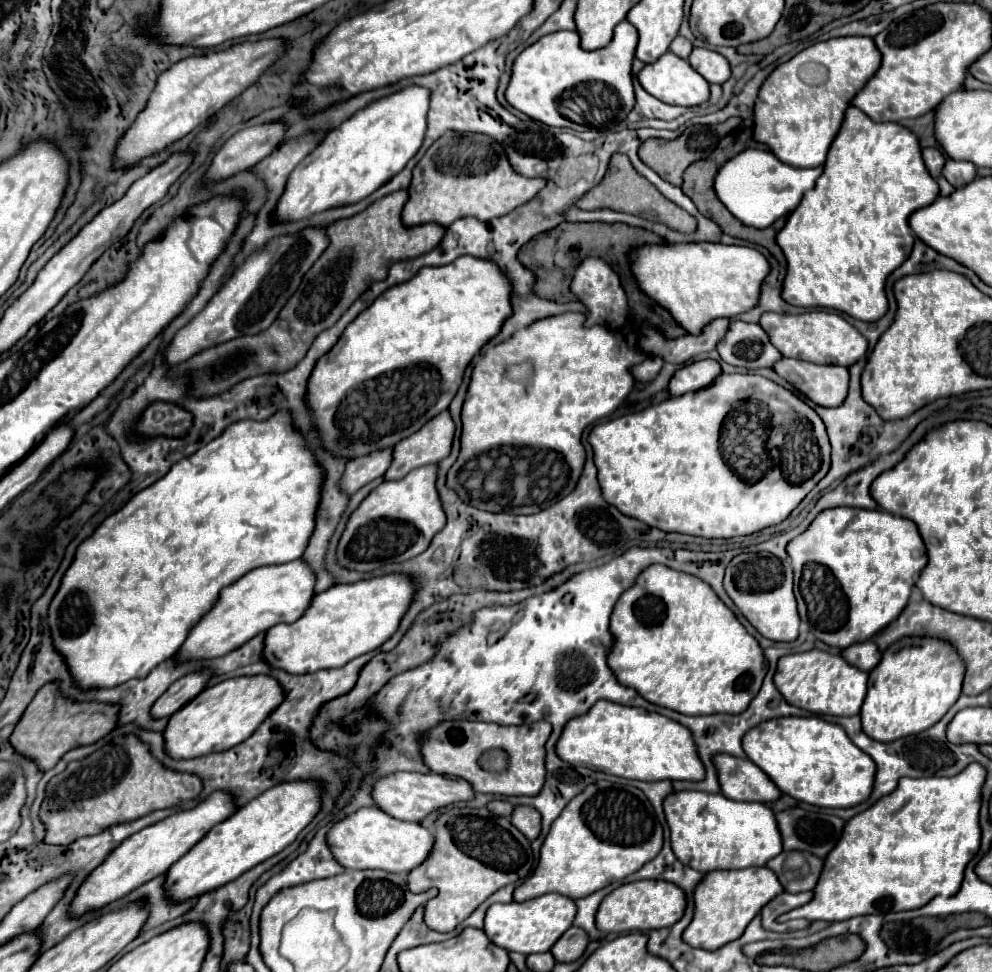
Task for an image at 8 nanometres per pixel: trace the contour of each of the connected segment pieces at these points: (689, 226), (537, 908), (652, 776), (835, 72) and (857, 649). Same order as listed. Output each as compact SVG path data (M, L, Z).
M612 154L608 170L606 170L602 182L598 186L594 186L592 190L588 190L588 194L584 194L584 198L576 200L574 206L582 208L582 210L612 208L612 210L618 210L618 212L642 216L642 218L652 220L652 222L662 220L672 230L678 230L678 232L684 232L684 234L690 234L690 232L696 230L696 220L686 210L682 210L680 206L676 206L674 202L670 202L668 198L664 198L644 176L640 176L632 168L628 156L624 156L624 154Z
M544 894L522 904L508 902L508 904L492 904L486 910L484 918L484 932L496 944L508 952L520 954L534 954L534 952L548 952L554 942L572 926L576 916L576 904L568 896L562 894Z
M608 700L596 702L592 710L588 710L588 714L580 714L566 722L556 742L556 754L572 766L584 766L590 770L598 770L604 774L614 774L630 780L654 782L654 780L702 780L704 778L704 766L696 754L696 746L688 728L662 714L646 712L644 708L614 704Z
M866 36L832 38L798 52L792 60L776 66L760 86L754 106L754 140L766 144L784 164L822 166L850 100L878 70L880 60L874 40Z
M862 642L856 646L848 646L848 650L842 650L842 656L854 664L860 670L872 670L872 666L876 666L880 662L880 652L878 646L874 642Z

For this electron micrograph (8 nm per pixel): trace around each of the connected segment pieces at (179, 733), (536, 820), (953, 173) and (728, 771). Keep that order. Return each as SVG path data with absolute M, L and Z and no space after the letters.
M240 676L206 688L178 712L174 712L164 728L164 750L174 760L190 760L220 750L230 750L252 736L268 714L282 702L284 692L274 678Z
M516 806L510 816L510 822L522 830L528 840L534 840L540 834L540 820L540 814L530 806Z
M948 160L944 164L942 170L944 178L954 186L954 188L962 188L966 186L966 182L976 178L976 166L972 162L958 162L958 160Z
M714 754L712 762L718 770L720 790L726 798L766 804L780 796L780 790L774 786L774 782L770 782L770 778L748 758Z

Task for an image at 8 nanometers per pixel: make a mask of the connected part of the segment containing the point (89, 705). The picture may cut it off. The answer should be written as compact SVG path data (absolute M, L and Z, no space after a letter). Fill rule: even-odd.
M56 684L44 686L24 710L20 722L14 726L10 744L16 754L32 760L40 772L56 766L56 762L78 746L88 746L104 738L118 722L118 706L98 702L72 702L62 698Z

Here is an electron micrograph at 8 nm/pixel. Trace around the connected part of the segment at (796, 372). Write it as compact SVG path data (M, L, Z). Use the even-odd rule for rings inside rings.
M780 358L774 372L820 406L840 406L848 392L848 368L820 366L804 360Z

